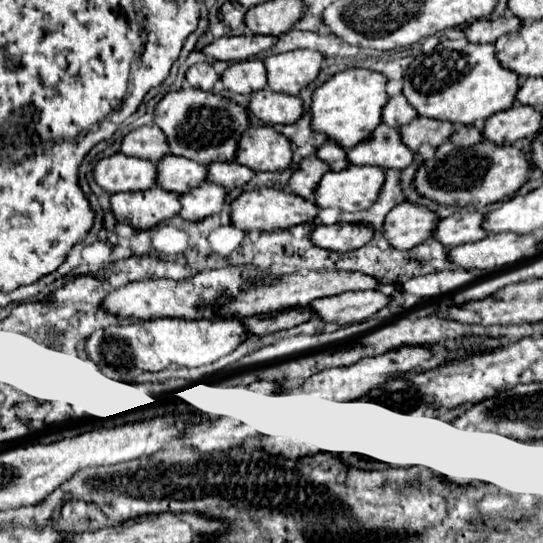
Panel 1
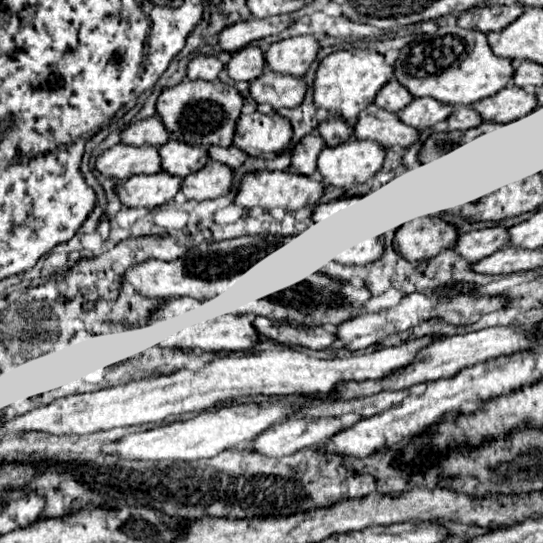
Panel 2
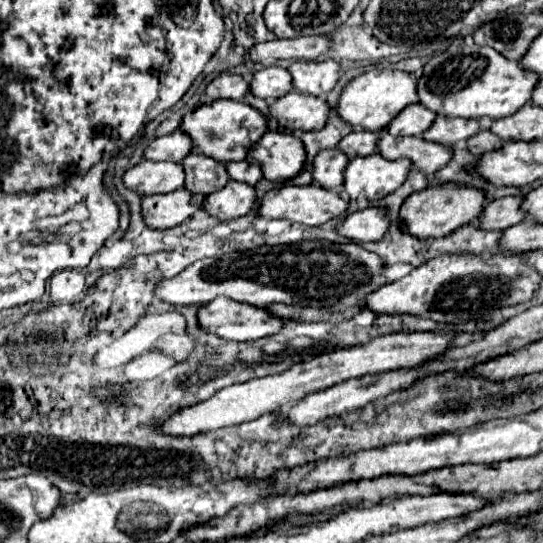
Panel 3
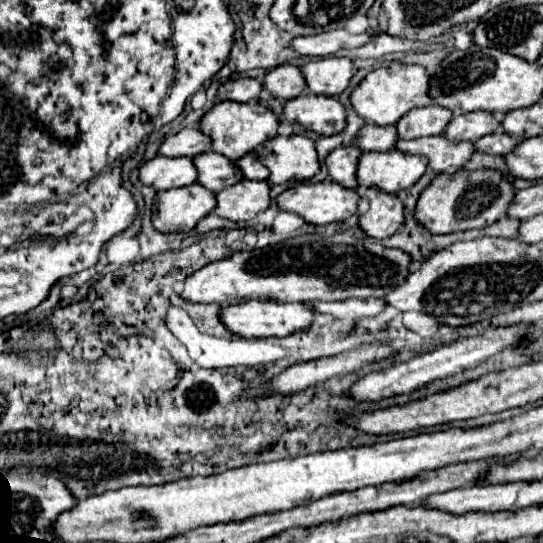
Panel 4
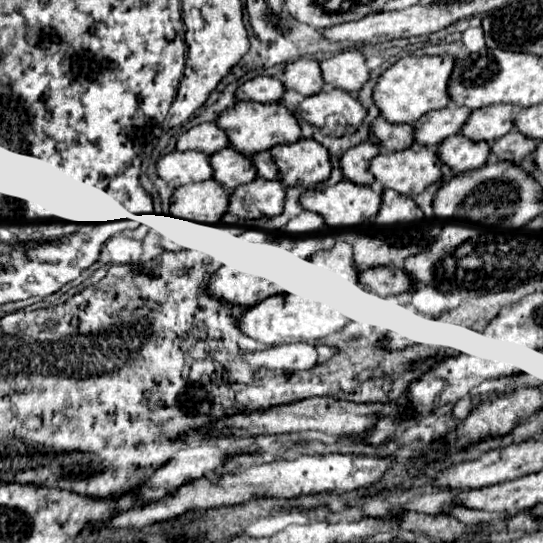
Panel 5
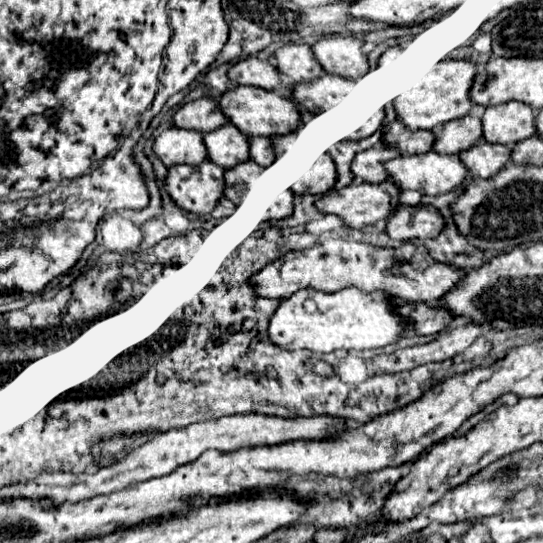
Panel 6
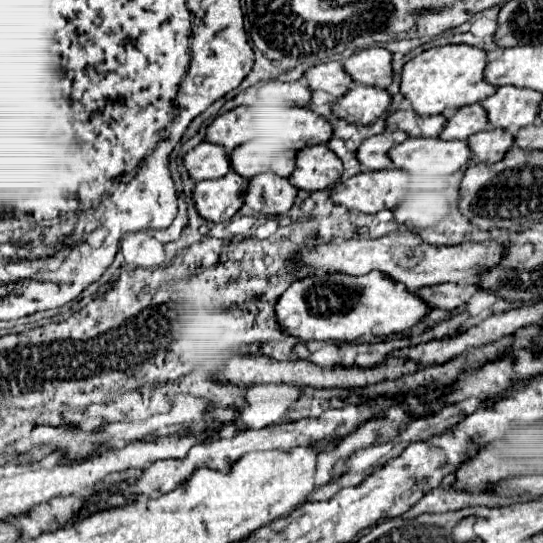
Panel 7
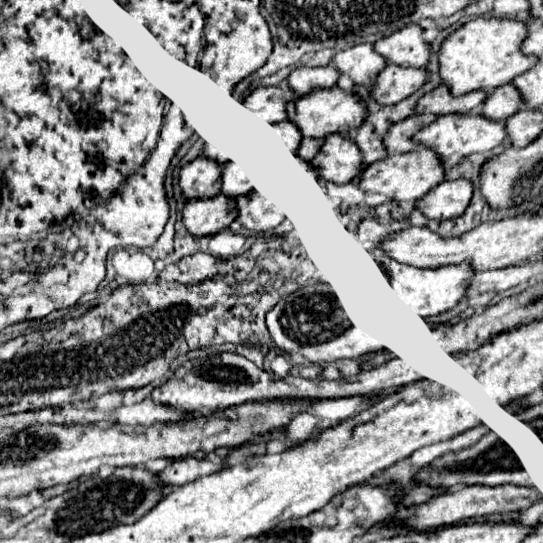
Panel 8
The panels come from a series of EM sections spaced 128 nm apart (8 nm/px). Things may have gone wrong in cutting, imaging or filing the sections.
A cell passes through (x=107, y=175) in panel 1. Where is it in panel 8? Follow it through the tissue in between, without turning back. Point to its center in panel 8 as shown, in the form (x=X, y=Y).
(x=202, y=179)

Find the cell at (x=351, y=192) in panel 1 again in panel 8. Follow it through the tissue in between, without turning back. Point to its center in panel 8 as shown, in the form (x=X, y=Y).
(x=469, y=134)

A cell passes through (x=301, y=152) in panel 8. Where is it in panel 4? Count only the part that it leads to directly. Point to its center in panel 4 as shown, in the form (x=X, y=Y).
(x=252, y=168)

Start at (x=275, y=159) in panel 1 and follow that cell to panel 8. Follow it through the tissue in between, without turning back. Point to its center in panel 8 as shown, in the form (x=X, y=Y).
(x=340, y=161)

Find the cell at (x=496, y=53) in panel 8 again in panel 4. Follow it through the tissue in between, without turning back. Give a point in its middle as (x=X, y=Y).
(x=385, y=95)

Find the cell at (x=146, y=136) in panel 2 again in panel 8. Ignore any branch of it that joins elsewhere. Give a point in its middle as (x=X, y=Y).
(x=266, y=106)

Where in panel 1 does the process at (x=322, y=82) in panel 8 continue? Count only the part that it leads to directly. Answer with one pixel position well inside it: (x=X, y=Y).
(x=204, y=77)

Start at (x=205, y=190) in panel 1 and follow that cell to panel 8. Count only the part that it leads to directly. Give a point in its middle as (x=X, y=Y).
(x=261, y=212)

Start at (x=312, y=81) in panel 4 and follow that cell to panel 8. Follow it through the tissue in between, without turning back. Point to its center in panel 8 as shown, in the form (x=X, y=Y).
(x=407, y=48)

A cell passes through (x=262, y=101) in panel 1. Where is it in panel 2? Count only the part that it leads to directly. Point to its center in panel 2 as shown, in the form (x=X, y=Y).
(x=277, y=89)

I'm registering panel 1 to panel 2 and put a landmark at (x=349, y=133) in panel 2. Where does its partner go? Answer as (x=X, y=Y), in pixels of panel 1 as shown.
(x=365, y=154)

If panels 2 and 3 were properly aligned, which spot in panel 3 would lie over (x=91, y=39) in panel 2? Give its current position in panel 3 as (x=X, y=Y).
(x=97, y=55)

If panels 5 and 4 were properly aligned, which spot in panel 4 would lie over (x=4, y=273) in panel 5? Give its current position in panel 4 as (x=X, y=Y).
(x=6, y=281)

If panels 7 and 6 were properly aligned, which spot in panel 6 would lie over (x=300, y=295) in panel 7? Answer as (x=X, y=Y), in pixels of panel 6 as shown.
(x=308, y=304)

